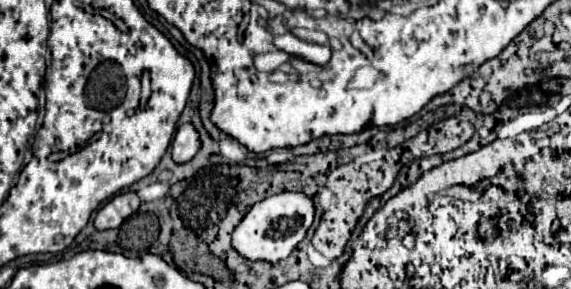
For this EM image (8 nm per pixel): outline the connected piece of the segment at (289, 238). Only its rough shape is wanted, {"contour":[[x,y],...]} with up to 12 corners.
{"contour":[[281,191],[251,207],[233,247],[281,261],[305,239],[315,203]]}

